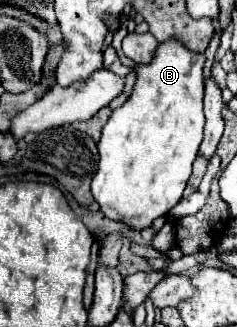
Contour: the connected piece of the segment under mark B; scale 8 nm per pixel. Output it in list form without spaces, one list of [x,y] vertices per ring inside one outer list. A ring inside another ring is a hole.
[[[168,39],[158,47],[152,63],[136,67],[138,79],[130,99],[122,107],[112,111],[108,123],[104,125],[102,137],[96,143],[100,159],[98,159],[98,171],[92,177],[90,191],[94,201],[100,205],[104,217],[118,221],[132,231],[142,231],[152,227],[156,217],[166,215],[182,199],[204,131],[204,113],[202,113],[204,61],[206,61],[204,53],[192,53],[180,41]]]

